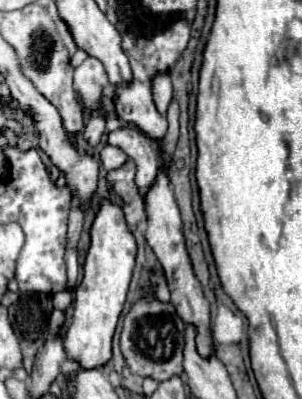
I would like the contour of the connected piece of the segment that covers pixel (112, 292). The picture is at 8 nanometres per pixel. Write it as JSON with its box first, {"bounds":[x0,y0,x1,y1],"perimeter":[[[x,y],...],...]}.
{"bounds":[63,201,135,369],"perimeter":[[[103,201],[91,227],[91,247],[85,261],[85,275],[81,285],[75,289],[73,321],[67,327],[63,339],[67,359],[77,361],[81,369],[99,369],[111,359],[111,341],[125,305],[131,273],[135,267],[135,253],[135,237],[125,225],[121,207]]]}

